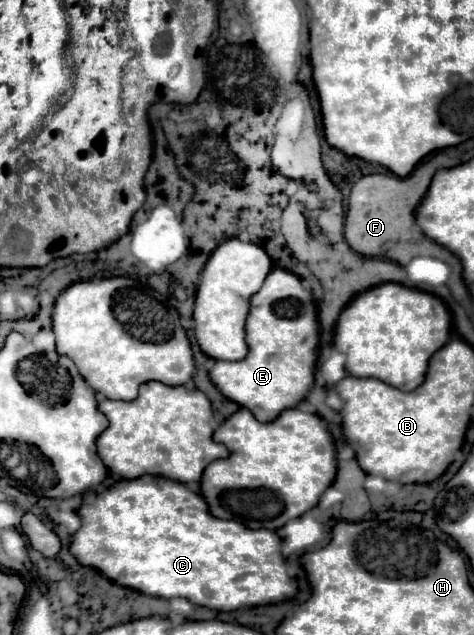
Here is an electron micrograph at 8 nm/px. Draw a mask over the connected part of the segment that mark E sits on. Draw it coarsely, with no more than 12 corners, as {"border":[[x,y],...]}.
{"border":[[274,267],[250,297],[224,397],[272,421],[314,381],[316,301]]}

